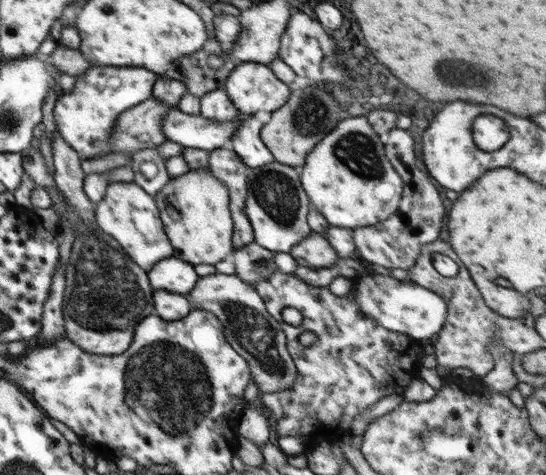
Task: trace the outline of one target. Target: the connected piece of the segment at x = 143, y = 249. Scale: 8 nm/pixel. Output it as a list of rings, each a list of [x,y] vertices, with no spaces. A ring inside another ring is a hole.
[[[133,182],[111,183],[101,201],[95,204],[95,217],[98,226],[114,240],[120,243],[120,246],[128,252],[128,256],[148,272],[156,262],[173,256],[173,246],[164,230],[163,222],[160,218],[158,207],[153,196],[150,196],[142,187]]]

